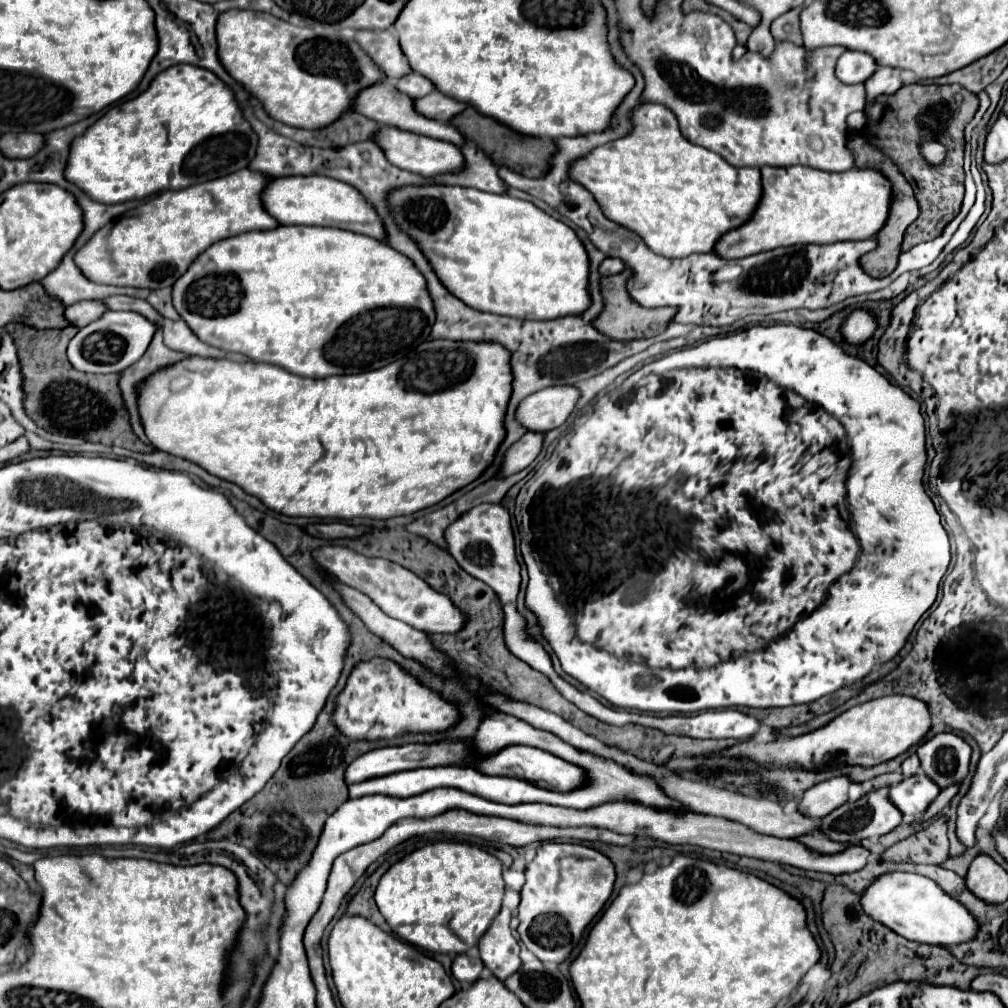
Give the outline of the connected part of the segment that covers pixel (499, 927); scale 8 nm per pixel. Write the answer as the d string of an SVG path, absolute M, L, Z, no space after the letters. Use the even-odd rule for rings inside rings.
M503 906L497 918L493 920L491 928L479 940L479 952L481 952L483 964L501 982L505 982L521 966L519 944L511 936L509 920L511 920L511 912L507 906Z

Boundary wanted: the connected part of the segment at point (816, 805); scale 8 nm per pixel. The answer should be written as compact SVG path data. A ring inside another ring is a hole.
M835 776L825 782L819 782L803 794L799 810L803 814L809 814L811 818L823 818L829 812L833 812L837 806L847 802L849 786L851 780L847 776Z

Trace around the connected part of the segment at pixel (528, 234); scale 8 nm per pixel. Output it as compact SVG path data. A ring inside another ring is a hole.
M407 186L407 188L395 190L389 196L389 204L393 206L395 222L411 238L415 238L419 242L419 246L425 252L425 256L429 258L431 266L437 268L439 280L457 298L461 298L471 308L491 312L491 314L501 314L501 316L513 316L513 318L521 318L521 320L555 320L557 316L575 316L577 312L585 312L585 308L589 308L589 304L591 304L591 294L589 294L589 254L587 254L583 242L579 240L579 236L575 234L573 228L569 228L567 224L563 224L563 222L555 220L553 216L545 214L543 210L533 206L531 202L525 202L525 200L519 200L519 198L513 198L513 196L507 196L507 194L489 194L489 192L481 192L481 190L473 190L473 188L459 188L459 186Z

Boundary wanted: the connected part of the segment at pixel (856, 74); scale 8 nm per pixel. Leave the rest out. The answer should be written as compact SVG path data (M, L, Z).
M847 50L835 66L835 76L843 84L865 84L869 76L877 70L877 62L873 56L867 52L857 52L857 50Z

